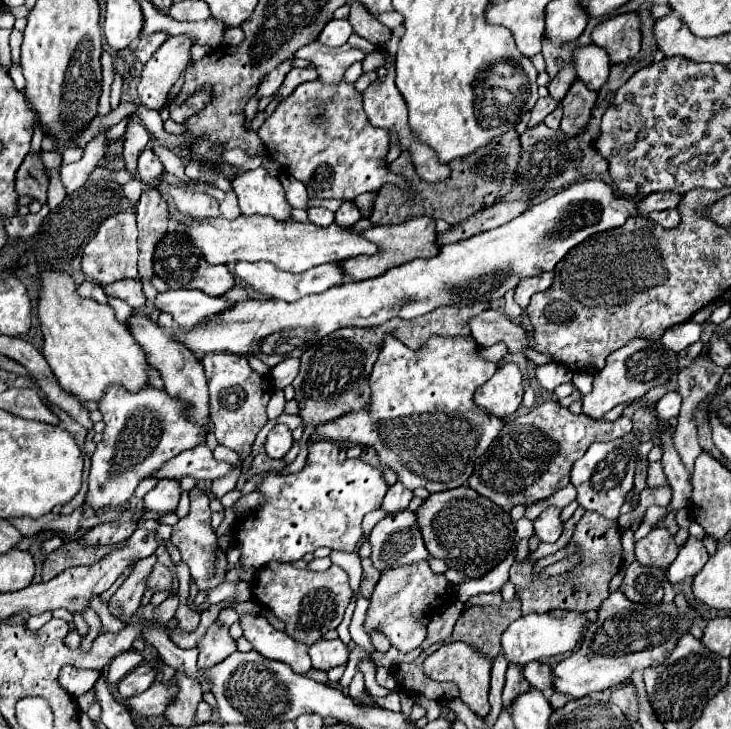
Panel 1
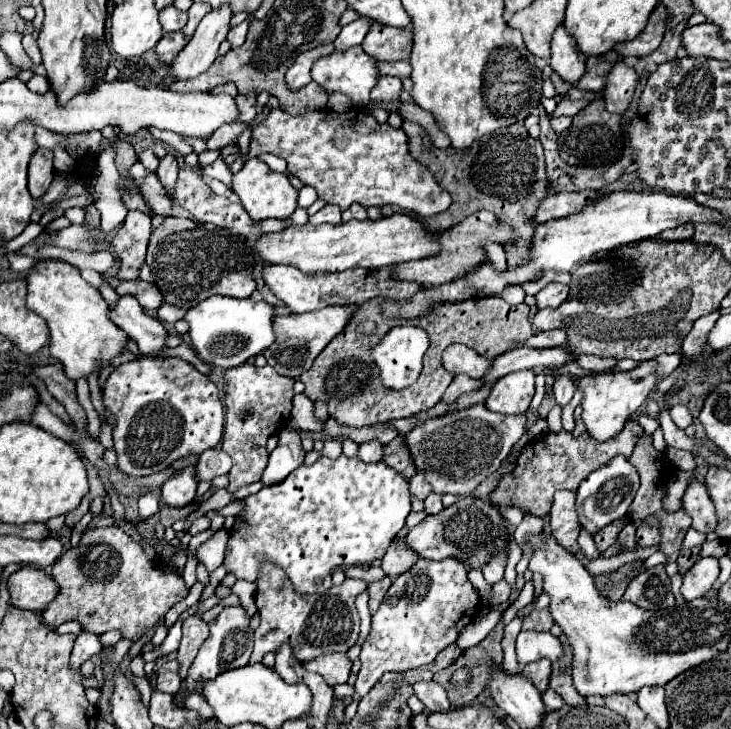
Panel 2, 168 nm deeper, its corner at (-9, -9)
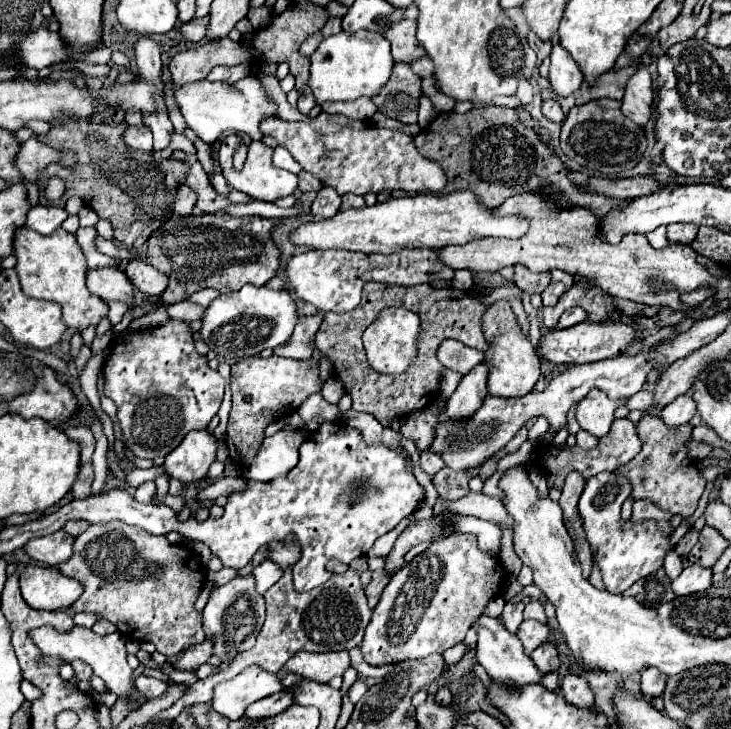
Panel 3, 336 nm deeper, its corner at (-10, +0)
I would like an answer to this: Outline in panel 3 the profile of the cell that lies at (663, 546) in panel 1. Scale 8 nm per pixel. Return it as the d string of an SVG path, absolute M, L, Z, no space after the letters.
M644 416L636 426L638 436L642 440L642 450L634 456L634 460L616 468L614 472L628 478L628 482L632 484L634 500L650 498L660 508L666 508L672 514L692 516L706 486L706 480L702 478L698 466L690 460L686 448L686 442L692 434L692 426L686 424L678 428L666 428L662 426L662 420L654 416Z

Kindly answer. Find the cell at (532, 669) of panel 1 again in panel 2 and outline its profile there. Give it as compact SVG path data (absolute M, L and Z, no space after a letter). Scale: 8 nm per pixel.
M553 675L553 677L549 679L549 689L553 689L557 695L561 695L567 705L577 707L577 705L585 703L585 699L583 699L583 697L577 693L577 689L573 687L573 681L571 681L569 675Z

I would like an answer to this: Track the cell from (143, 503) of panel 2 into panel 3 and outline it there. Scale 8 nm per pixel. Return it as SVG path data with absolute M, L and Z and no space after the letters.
M144 482L144 484L140 484L140 486L136 488L136 492L134 492L134 498L136 498L138 502L152 502L152 496L154 496L154 492L156 492L156 486L154 486L154 482Z

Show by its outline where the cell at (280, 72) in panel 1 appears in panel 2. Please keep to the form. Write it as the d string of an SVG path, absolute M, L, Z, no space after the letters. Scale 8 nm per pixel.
M319 45L317 49L309 49L305 53L301 53L295 63L289 67L289 71L285 73L285 83L291 91L297 91L305 85L311 83L311 67L313 67L313 61L317 61L319 57L325 57L325 55L331 55L335 51L333 45Z

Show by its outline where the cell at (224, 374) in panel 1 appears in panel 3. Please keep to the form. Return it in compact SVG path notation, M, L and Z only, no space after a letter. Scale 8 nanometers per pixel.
M242 358L236 364L232 364L232 412L230 422L226 430L226 444L230 448L230 458L238 464L250 464L250 460L256 456L266 426L280 418L282 414L296 410L302 406L302 402L322 388L318 364L312 364L312 358L308 360L292 360L292 358Z

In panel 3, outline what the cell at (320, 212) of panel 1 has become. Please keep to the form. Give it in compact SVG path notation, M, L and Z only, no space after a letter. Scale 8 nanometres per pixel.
M326 186L318 192L316 200L312 202L312 214L322 220L322 218L332 218L340 210L340 196L334 192L334 188Z

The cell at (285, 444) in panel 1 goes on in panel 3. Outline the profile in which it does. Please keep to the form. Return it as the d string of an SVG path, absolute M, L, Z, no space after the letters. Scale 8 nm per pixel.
M280 430L274 436L264 438L258 456L240 472L248 480L268 482L284 476L298 464L298 448L304 440L300 430Z

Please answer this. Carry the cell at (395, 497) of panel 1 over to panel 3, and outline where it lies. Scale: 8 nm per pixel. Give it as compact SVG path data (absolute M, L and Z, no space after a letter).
M424 450L422 452L422 468L424 468L426 474L434 476L440 468L444 468L444 460L442 460L440 454L436 454L432 450Z

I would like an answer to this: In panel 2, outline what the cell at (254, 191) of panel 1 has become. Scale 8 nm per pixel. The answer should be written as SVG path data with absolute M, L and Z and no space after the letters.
M249 159L239 173L233 175L231 189L239 195L245 211L249 213L251 219L263 221L263 219L279 219L285 221L293 215L297 207L297 189L291 187L287 177L283 173L271 171L263 161L259 159Z

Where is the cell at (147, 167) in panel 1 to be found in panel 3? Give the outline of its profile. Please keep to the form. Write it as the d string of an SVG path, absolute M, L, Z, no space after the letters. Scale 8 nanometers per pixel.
M128 126L122 132L122 140L136 150L152 150L152 132L148 126Z

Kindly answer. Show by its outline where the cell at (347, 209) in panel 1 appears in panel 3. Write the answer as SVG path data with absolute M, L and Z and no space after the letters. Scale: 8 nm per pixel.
M344 194L342 196L342 206L340 210L348 210L348 208L362 208L364 204L364 196L356 196L356 194Z

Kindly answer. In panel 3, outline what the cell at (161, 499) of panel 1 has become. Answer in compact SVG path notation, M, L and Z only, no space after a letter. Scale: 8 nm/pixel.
M194 430L164 460L166 472L184 482L198 482L208 474L208 466L216 460L216 438L208 430Z

